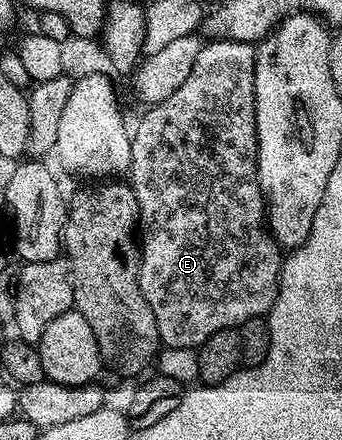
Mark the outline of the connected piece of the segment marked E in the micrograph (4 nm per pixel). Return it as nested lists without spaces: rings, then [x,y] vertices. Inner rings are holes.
[[[212,40],[205,43],[201,47],[198,58],[194,58],[194,67],[190,69],[190,78],[186,78],[186,82],[182,82],[182,86],[178,86],[178,90],[174,90],[174,94],[170,94],[170,98],[166,98],[166,102],[158,102],[151,105],[147,109],[148,112],[136,124],[136,130],[131,133],[132,139],[132,164],[130,169],[130,183],[134,194],[136,195],[136,206],[138,209],[138,247],[140,250],[140,289],[142,290],[142,298],[146,298],[146,302],[150,302],[150,310],[154,312],[154,322],[158,324],[158,334],[160,335],[161,345],[169,344],[172,348],[189,348],[195,350],[199,348],[202,342],[206,342],[206,338],[210,338],[210,334],[214,334],[218,330],[226,330],[227,328],[239,329],[248,319],[254,319],[258,316],[267,317],[271,312],[274,302],[276,301],[276,291],[280,289],[280,270],[282,267],[282,249],[275,240],[272,239],[271,232],[266,227],[266,205],[264,195],[260,189],[260,181],[256,178],[256,103],[254,102],[254,66],[256,65],[256,48],[246,42],[238,42],[237,40]]]

